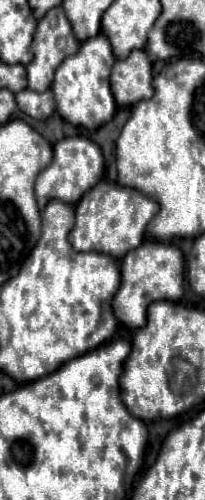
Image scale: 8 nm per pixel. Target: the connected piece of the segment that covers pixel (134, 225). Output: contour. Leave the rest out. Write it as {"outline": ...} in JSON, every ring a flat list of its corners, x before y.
{"outline":[[99,181,91,191,87,191,87,195,83,195,75,211,77,211,77,223,69,235,73,249,99,251,115,259,123,259,127,251,139,247,139,243,143,241,145,225,159,211,159,205,135,189,121,187,109,181]]}

